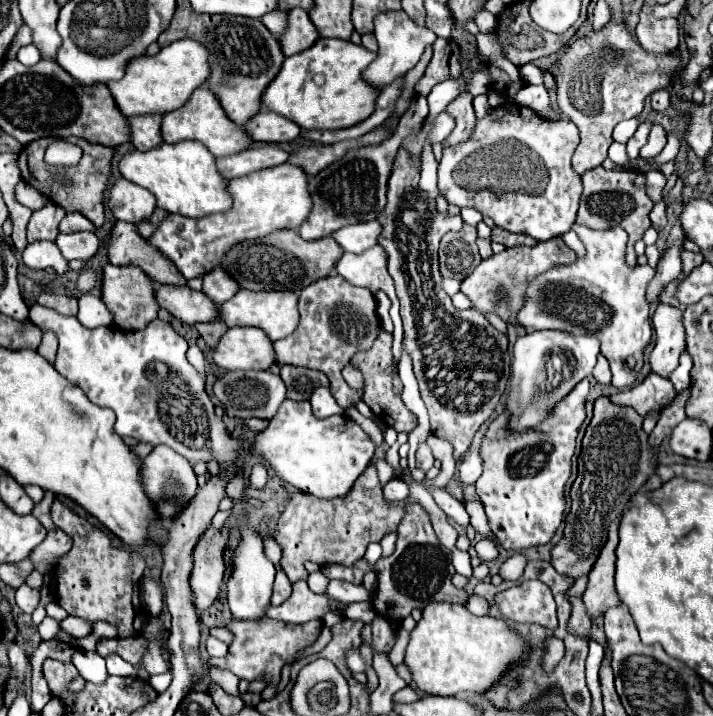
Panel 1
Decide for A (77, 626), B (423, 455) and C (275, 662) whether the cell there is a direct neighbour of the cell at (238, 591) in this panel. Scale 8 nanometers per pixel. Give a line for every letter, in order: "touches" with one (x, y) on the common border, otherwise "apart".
A: apart
B: apart
C: touches (249, 620)

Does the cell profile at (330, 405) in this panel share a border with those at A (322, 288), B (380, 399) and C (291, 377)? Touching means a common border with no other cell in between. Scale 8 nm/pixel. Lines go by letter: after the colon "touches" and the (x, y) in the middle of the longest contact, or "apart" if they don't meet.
A: touches (335, 398)
B: apart
C: touches (315, 389)

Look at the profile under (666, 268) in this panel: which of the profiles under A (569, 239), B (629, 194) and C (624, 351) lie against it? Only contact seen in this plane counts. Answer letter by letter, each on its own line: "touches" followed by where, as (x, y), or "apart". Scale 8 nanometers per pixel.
A: apart
B: apart
C: touches (648, 285)

